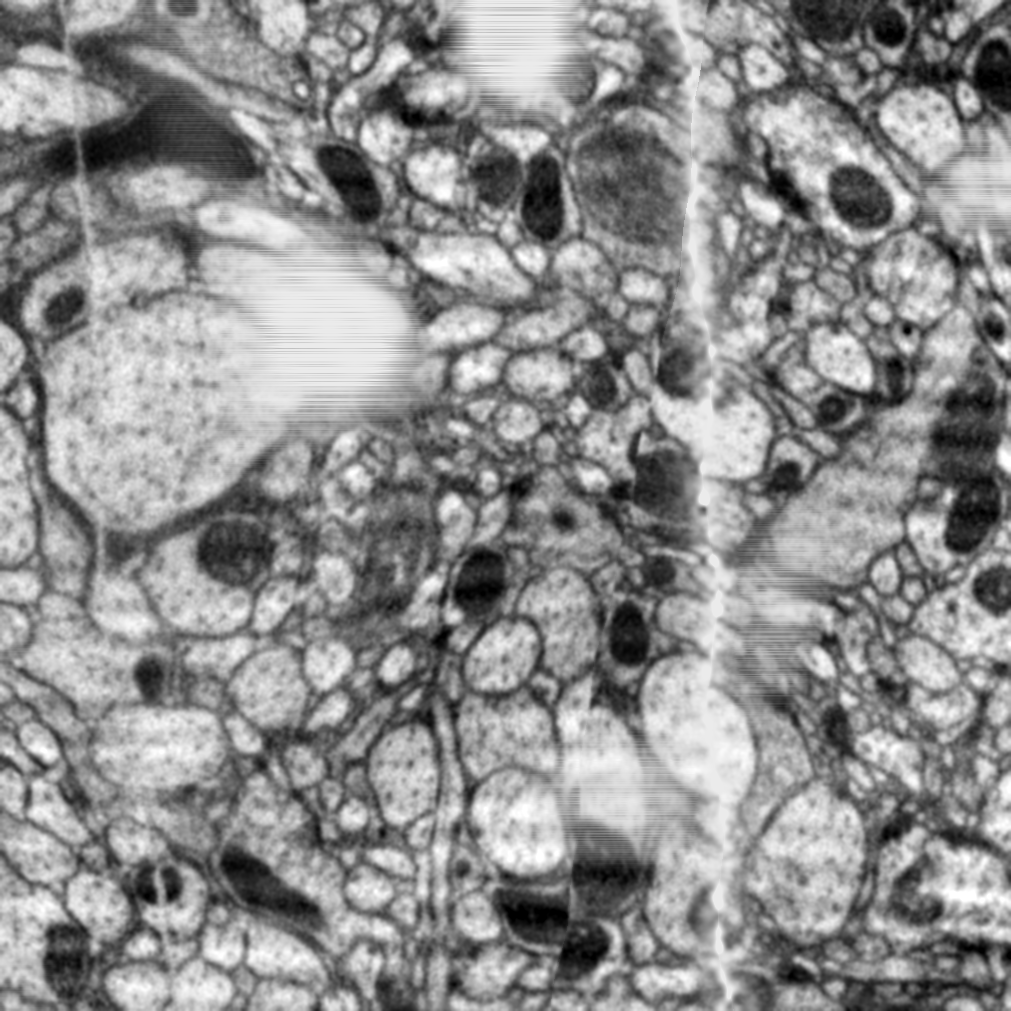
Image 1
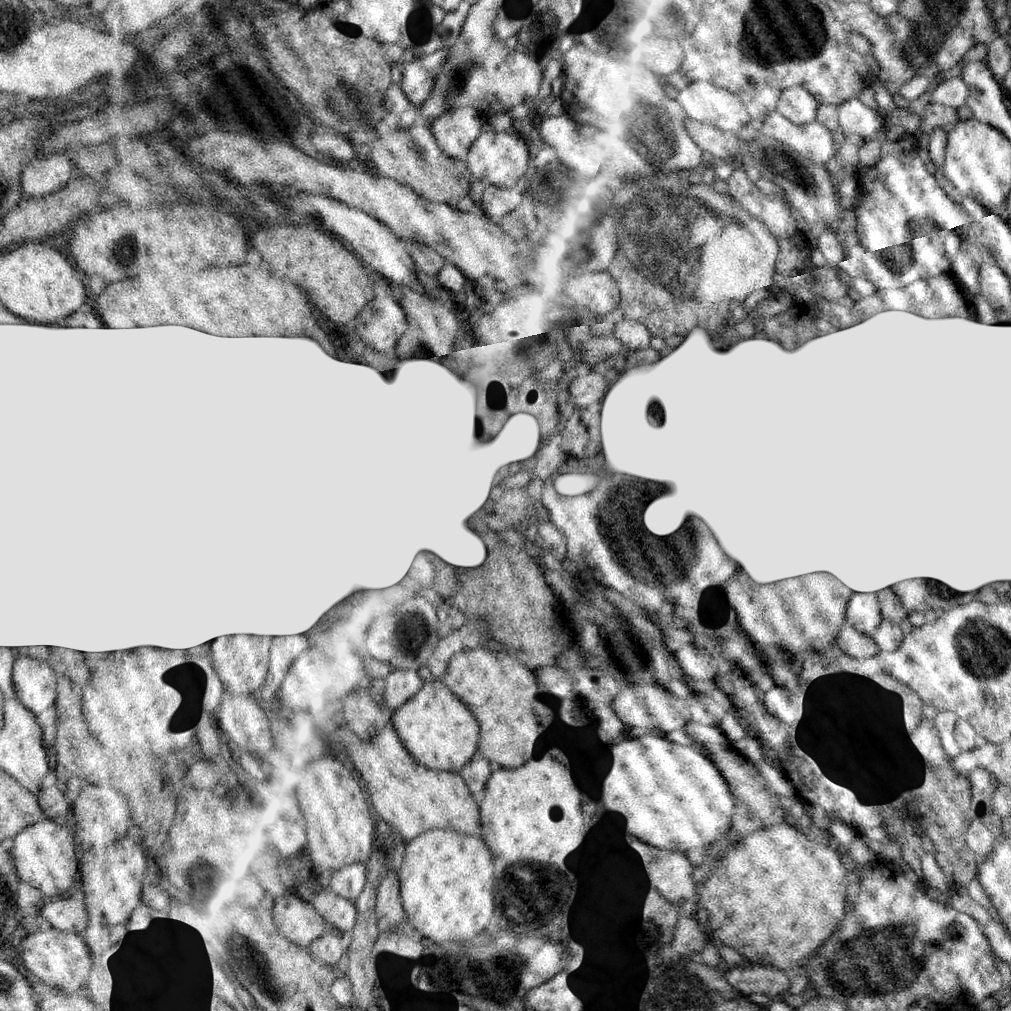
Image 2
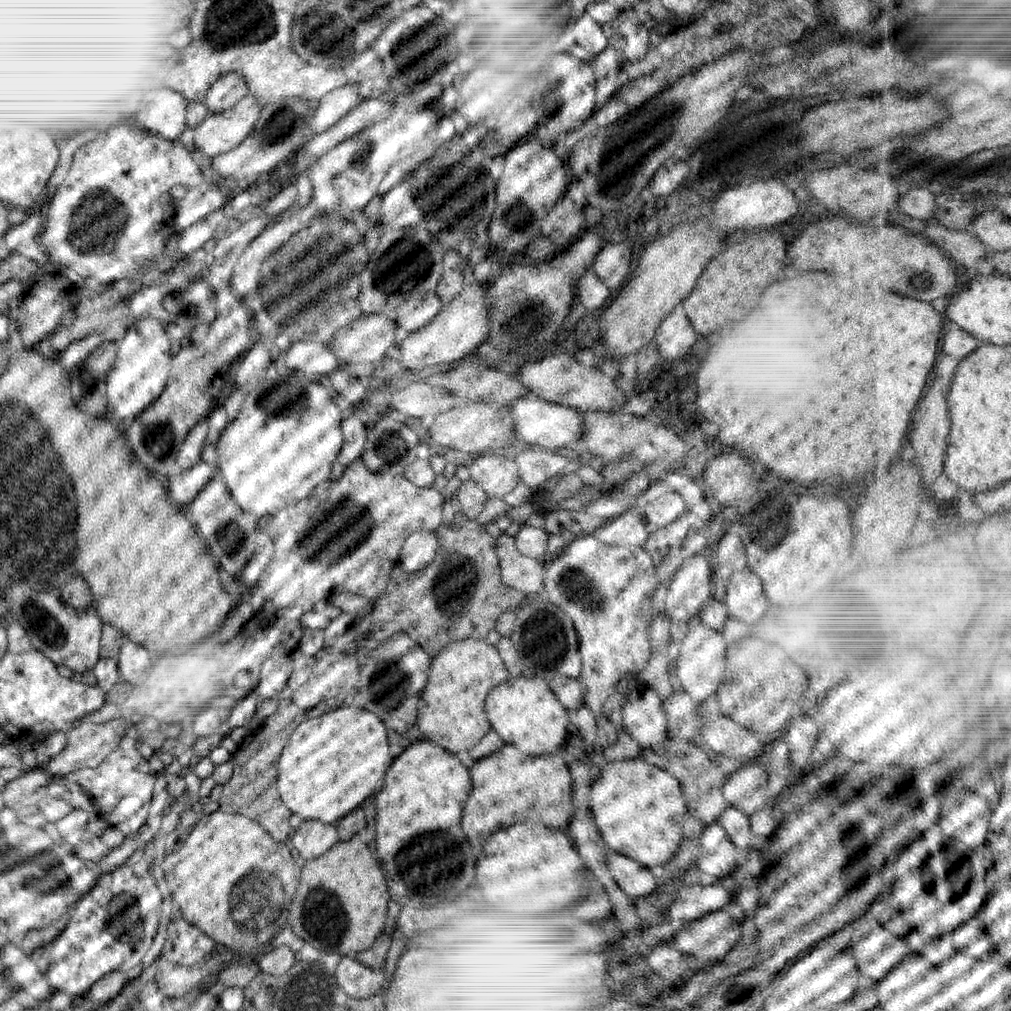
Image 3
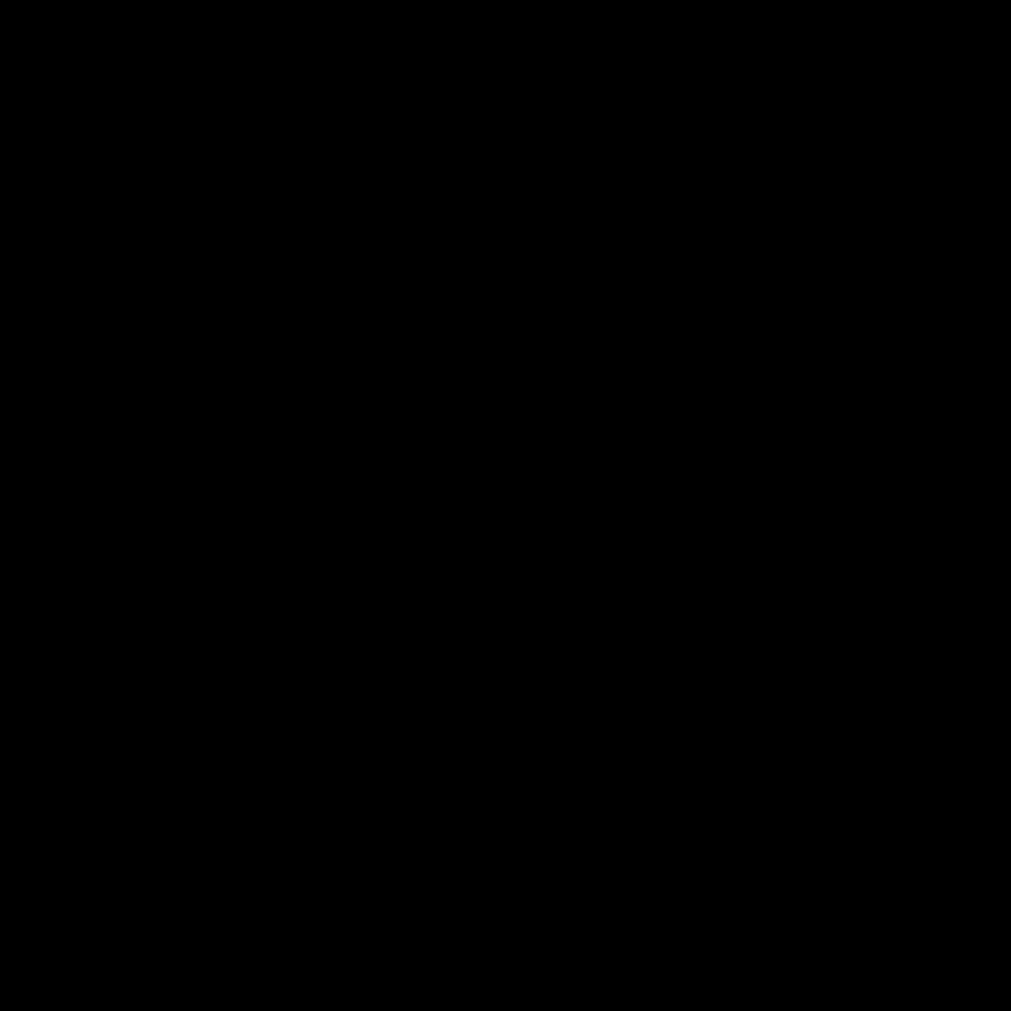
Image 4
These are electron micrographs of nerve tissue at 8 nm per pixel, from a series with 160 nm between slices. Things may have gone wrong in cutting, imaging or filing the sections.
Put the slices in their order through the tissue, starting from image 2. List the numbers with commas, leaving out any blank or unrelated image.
2, 1, 3

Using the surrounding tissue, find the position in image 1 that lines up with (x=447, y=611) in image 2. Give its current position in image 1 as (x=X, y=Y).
(x=510, y=548)

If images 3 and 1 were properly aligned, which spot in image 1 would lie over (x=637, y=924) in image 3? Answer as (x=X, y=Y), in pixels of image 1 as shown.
(x=417, y=875)

